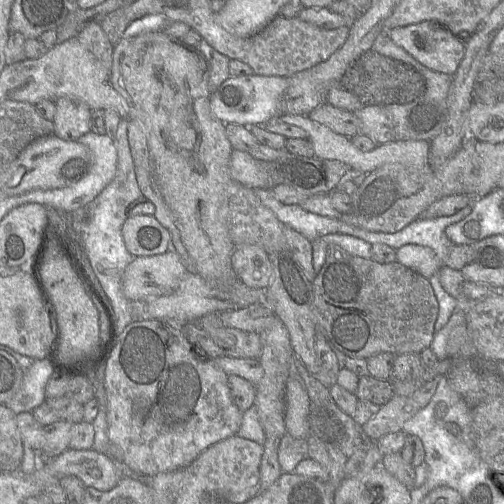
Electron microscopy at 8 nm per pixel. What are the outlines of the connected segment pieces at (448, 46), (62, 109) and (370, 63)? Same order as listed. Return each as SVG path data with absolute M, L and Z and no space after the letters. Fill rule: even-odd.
M424 21L385 30L396 45L437 72L454 76L464 56L466 43L438 22Z
M61 97L55 100L54 135L66 140L77 141L90 132L91 108L84 102Z
M373 48L363 53L347 68L339 84L357 96L363 106L409 103L420 96L426 88L425 78L410 64L384 56Z

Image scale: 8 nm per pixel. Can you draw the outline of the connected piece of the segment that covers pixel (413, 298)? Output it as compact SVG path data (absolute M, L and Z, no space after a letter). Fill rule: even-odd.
M330 244L327 246L325 263L319 273L315 276L312 287L312 313L315 324L315 337L316 332L322 333L331 344L331 346L342 351L349 357L368 359L369 357L382 352L390 352L396 356L406 353L420 354L424 349L430 347L432 343L434 337L434 327L439 313L439 303L433 287L429 279L404 266L398 261L388 264L381 264L373 259L365 259L350 255L343 251L338 244Z

